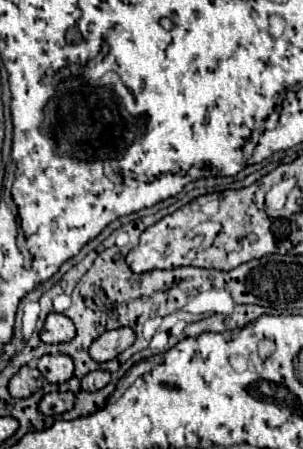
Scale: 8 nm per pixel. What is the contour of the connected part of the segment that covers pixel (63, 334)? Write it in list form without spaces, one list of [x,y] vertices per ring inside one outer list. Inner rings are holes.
[[[48,314],[44,330],[40,332],[40,338],[44,344],[60,344],[60,342],[70,342],[76,334],[74,322],[66,318],[64,314]]]

